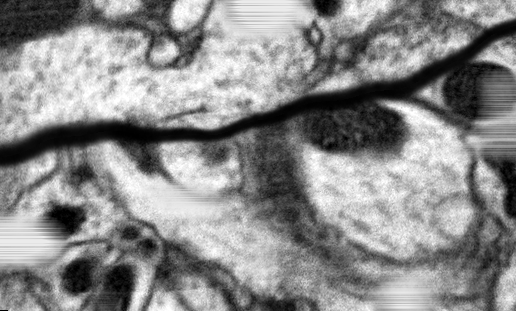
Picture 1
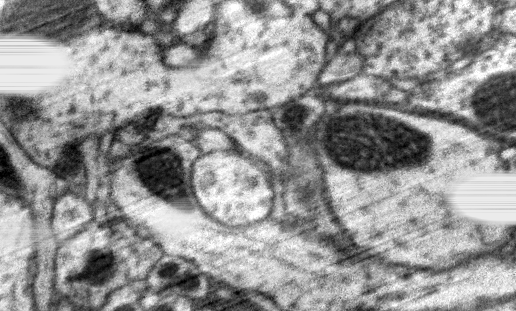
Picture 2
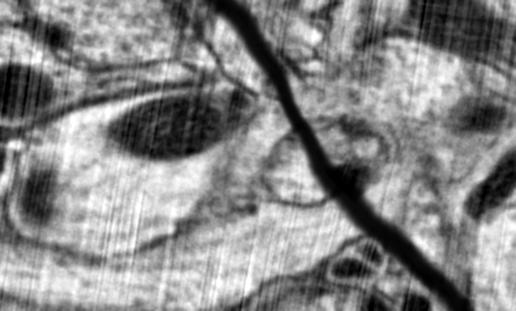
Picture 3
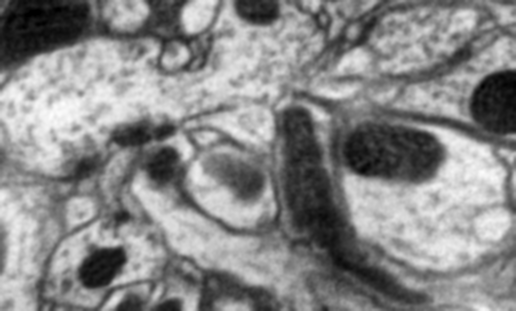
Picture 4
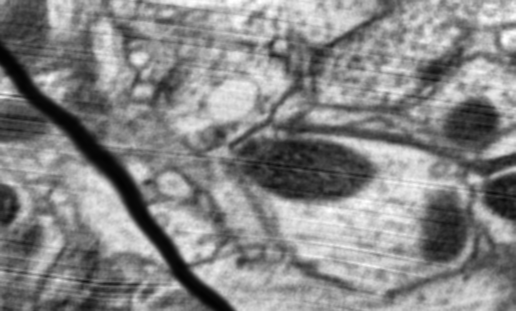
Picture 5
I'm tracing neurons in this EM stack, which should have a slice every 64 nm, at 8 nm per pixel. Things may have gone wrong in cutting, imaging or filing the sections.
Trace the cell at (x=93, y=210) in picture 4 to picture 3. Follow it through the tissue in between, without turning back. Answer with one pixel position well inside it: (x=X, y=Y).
(x=429, y=235)

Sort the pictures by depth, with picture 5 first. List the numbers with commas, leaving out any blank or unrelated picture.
5, 3, 2, 1, 4

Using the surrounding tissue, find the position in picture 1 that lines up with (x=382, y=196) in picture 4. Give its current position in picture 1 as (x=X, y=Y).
(x=346, y=175)

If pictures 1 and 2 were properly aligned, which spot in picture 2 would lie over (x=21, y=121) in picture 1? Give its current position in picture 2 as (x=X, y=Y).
(x=33, y=118)

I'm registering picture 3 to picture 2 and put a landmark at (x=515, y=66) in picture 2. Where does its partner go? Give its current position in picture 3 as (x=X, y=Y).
(x=11, y=57)

